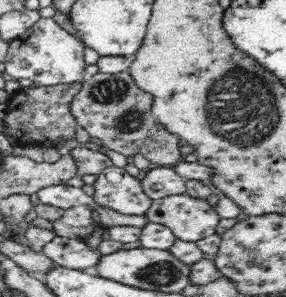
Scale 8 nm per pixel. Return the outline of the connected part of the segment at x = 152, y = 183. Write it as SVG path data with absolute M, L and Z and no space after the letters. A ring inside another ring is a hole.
M151 166L145 178L141 180L144 193L152 201L166 196L187 194L187 179L175 173L171 166Z

